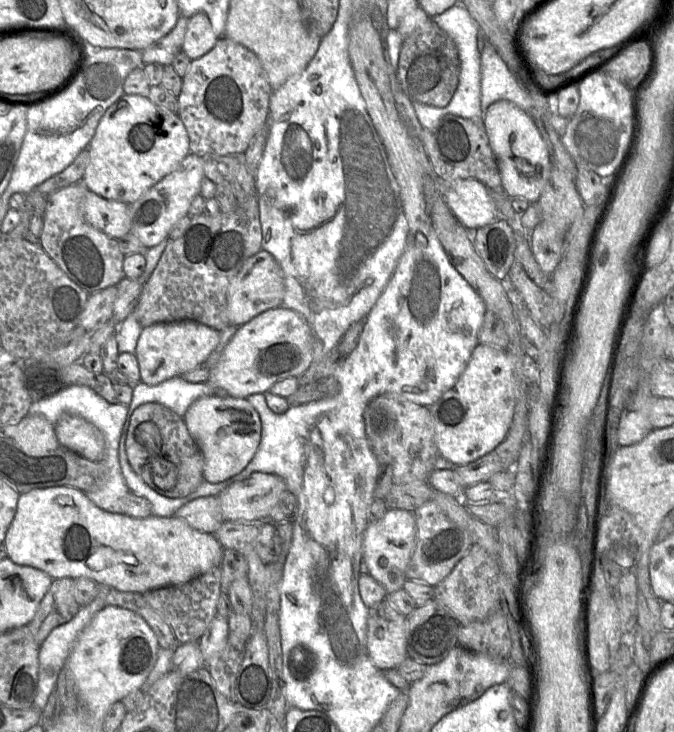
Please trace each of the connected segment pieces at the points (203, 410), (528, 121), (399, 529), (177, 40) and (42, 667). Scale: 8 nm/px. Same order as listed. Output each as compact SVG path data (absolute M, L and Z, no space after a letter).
M229 395L200 397L187 409L184 421L199 446L203 459L204 480L222 482L240 473L255 455L261 440L261 420L246 398Z
M498 100L484 113L484 127L498 163L505 193L510 198L537 202L549 178L552 163L535 119L514 103Z
M388 509L385 516L368 523L363 536L362 562L368 573L380 583L388 594L401 590L406 582L406 568L410 561L416 538L413 511Z
M179 16L174 28L163 38L141 51L142 63L171 65L174 58L182 51L182 44L187 29L188 19Z
M98 591L91 603L79 607L78 612L69 621L55 627L40 645L37 694L32 707L41 714L78 636L94 615L105 606L104 595Z

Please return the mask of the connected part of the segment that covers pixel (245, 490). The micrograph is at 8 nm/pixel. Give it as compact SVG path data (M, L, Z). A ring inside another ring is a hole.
M255 472L219 493L225 521L259 521L269 516L272 508L287 491L280 476Z

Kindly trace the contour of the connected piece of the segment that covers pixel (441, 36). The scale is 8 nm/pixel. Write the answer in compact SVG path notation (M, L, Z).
M433 19L404 39L396 78L412 103L444 107L452 99L459 82L460 59L454 40Z

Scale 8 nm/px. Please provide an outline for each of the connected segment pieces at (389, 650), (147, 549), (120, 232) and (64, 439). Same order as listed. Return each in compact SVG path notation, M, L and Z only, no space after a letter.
M387 599L368 609L367 648L380 670L397 669L408 657L406 617Z
M56 486L41 489L33 489L22 493L18 499L16 514L10 524L4 542L8 558L15 564L30 566L39 569L49 575L51 578L72 578L77 579L86 577L95 581L98 585L106 585L120 591L145 593L147 591L173 585L181 585L206 574L221 565L224 548L209 533L198 531L192 528L184 519L177 516L159 517L150 516L147 518L134 518L124 514L116 514L104 511L97 507L87 496L79 489L69 486Z
M88 191L83 211L87 222L94 228L116 240L131 231L129 205L121 202L105 200Z
M62 414L54 425L58 442L92 462L100 462L105 453L102 432L92 423L71 414Z

